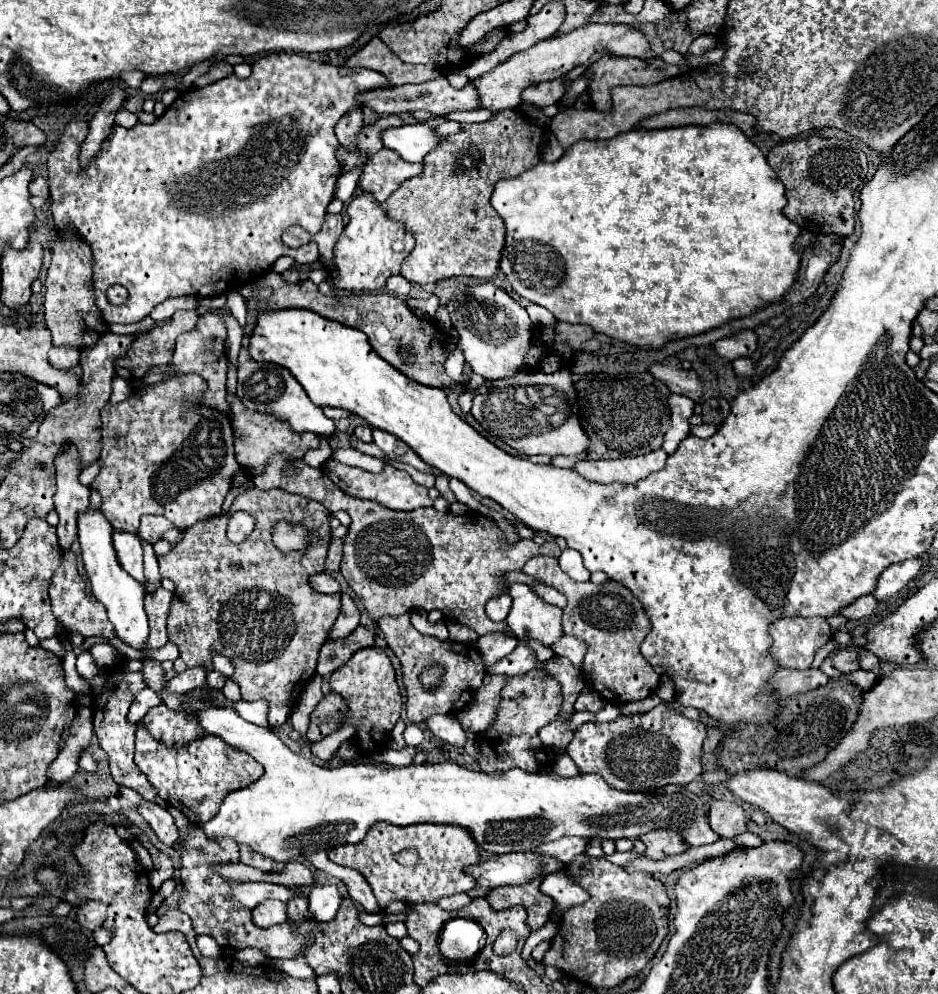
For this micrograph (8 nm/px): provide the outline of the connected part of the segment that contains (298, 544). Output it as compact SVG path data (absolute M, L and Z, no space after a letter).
M277 523L275 525L275 531L273 531L273 537L275 537L277 549L283 551L283 553L295 551L295 549L305 549L307 543L309 543L307 531L301 525Z

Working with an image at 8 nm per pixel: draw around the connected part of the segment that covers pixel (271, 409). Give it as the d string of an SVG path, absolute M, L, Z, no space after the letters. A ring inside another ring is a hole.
M241 349L239 359L237 359L237 369L239 369L239 379L237 379L237 397L243 401L243 405L251 411L273 415L279 421L287 421L295 433L317 433L331 437L335 435L335 421L323 415L323 409L317 407L315 403L309 401L307 393L303 387L297 383L297 379L285 369L275 363L257 363L251 359L249 349ZM315 425L315 427L309 427Z

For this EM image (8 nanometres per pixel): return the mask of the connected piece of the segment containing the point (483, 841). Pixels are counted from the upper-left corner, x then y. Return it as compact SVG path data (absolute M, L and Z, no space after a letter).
M145 659L143 677L147 685L163 697L163 703L171 709L183 709L183 703L189 703L189 709L195 711L199 725L211 733L221 737L231 747L239 747L241 751L249 753L257 763L263 765L265 773L253 785L243 787L235 793L229 793L219 809L219 813L203 825L203 831L209 839L233 839L237 845L245 845L251 851L265 855L273 861L303 861L305 853L327 851L337 845L359 843L369 833L375 823L393 823L393 825L417 825L417 823L453 823L469 829L477 841L477 845L489 853L511 853L511 851L531 851L541 843L555 841L567 835L577 837L599 837L599 839L639 839L643 833L653 829L677 829L683 833L683 839L689 845L707 845L715 843L721 837L709 827L709 821L703 813L701 799L687 791L681 785L667 785L663 789L651 793L627 793L611 789L603 777L591 775L577 775L571 779L559 777L555 773L541 775L541 773L525 773L521 769L511 769L505 773L481 773L469 771L455 763L439 763L439 765L407 765L407 767L391 767L381 769L377 765L365 763L345 763L341 767L325 767L317 765L311 759L291 751L271 729L259 727L255 723L245 721L235 709L231 707L213 707L201 701L183 701L181 693L167 693L163 669L157 661Z

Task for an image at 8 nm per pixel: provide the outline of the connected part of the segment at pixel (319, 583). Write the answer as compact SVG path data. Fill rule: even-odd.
M319 573L319 575L311 577L311 587L313 587L315 591L319 591L319 593L327 593L327 595L331 595L331 593L339 593L339 591L341 591L339 581L333 579L329 573Z

